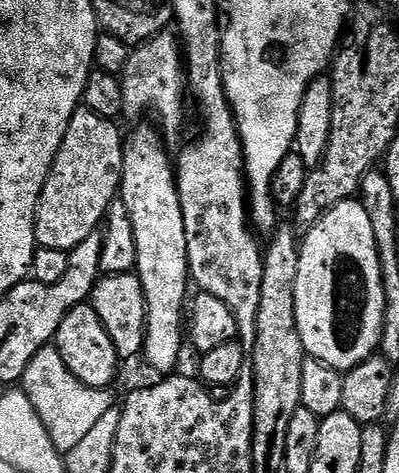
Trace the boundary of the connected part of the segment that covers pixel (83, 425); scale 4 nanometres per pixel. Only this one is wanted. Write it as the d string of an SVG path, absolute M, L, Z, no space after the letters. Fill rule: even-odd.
M53 344L43 347L33 357L31 364L25 369L20 385L39 412L39 418L43 420L55 448L62 452L75 448L106 415L107 410L115 406L112 394L114 391L109 388L96 390L79 381L67 368L67 364L63 364L63 356Z

